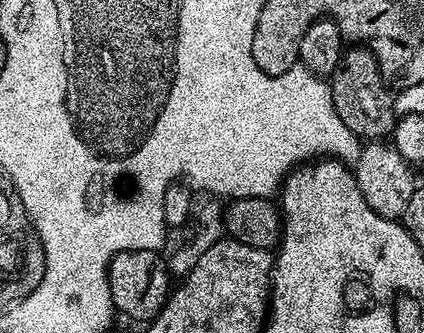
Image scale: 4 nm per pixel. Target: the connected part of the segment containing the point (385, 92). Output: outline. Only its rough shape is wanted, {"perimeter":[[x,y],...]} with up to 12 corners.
{"perimeter":[[347,47],[328,81],[362,140],[391,135],[395,101],[371,51]]}

